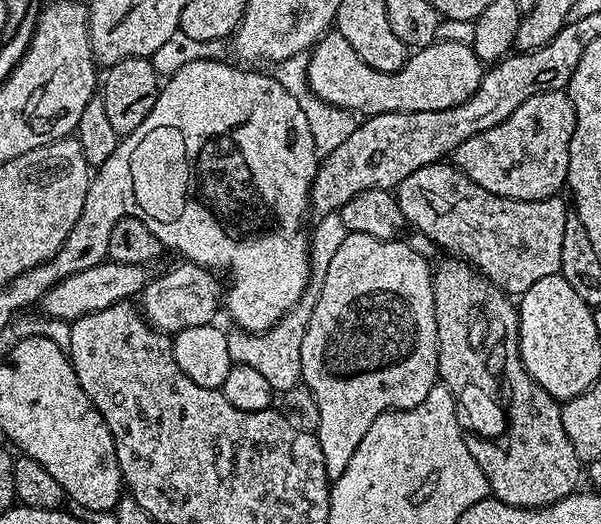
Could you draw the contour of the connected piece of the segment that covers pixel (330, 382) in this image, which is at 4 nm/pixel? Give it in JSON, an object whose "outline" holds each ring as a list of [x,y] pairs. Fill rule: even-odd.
{"outline":[[[347,233],[342,238],[342,246],[334,258],[330,258],[330,266],[326,270],[323,280],[319,281],[316,292],[316,305],[312,308],[310,322],[302,334],[300,343],[300,376],[303,383],[308,385],[318,402],[318,430],[314,433],[316,441],[322,446],[322,458],[326,458],[326,474],[329,481],[335,482],[346,470],[350,458],[354,458],[354,450],[358,450],[358,442],[362,442],[366,430],[381,416],[383,412],[391,412],[401,408],[417,408],[430,394],[430,390],[438,382],[438,322],[434,312],[434,286],[432,285],[433,265],[424,261],[420,252],[415,252],[408,244],[403,244],[403,239],[379,240],[370,238],[370,234]]]}

